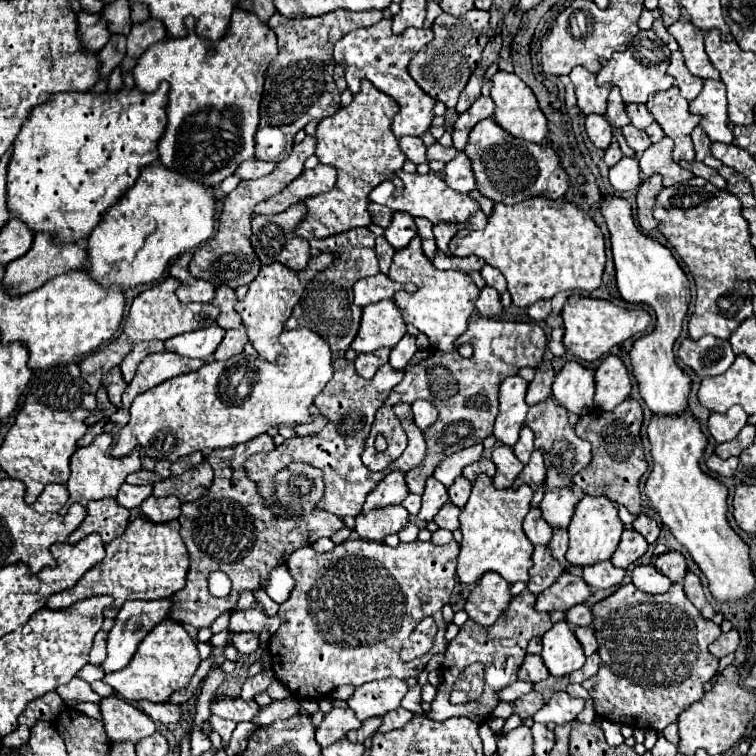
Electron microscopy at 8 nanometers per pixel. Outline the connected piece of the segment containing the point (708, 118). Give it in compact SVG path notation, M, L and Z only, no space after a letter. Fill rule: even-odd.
M704 80L704 88L696 100L690 102L690 112L702 116L700 126L712 142L730 144L734 140L726 116L726 90L722 80Z

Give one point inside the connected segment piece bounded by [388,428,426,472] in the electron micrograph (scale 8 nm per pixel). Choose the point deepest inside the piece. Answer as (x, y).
(411, 457)

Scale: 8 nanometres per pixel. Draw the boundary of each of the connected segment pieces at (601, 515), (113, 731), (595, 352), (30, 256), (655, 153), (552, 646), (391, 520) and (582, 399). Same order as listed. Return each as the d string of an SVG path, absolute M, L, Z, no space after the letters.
M584 494L584 498L576 504L572 522L568 526L568 534L570 534L570 548L566 552L568 562L574 566L586 566L586 564L594 564L598 560L608 560L612 556L612 552L618 548L622 530L624 530L624 524L618 518L618 508L608 496Z
M118 696L102 698L100 710L104 730L112 742L138 744L142 738L152 736L156 732L154 720L150 716L146 716L142 710L134 708L130 702Z
M570 296L562 308L562 320L564 320L564 346L570 354L574 354L578 360L594 362L602 358L612 346L624 342L626 338L632 338L640 332L644 332L652 318L644 308L620 308L610 300L598 300L588 296Z
M34 234L34 242L32 248L18 260L10 262L6 266L4 278L2 278L2 286L6 290L6 294L10 296L20 296L20 294L28 294L40 286L44 286L44 282L52 280L54 276L60 274L68 274L72 270L82 270L86 266L86 248L82 244L68 244L68 246L52 246L48 234Z
M662 138L640 156L640 170L646 178L652 174L660 174L664 178L664 186L672 186L694 176L690 170L672 160L672 146L674 142L670 138Z
M566 620L556 622L542 636L542 660L552 676L566 676L578 670L586 656L580 650L580 642Z
M388 506L374 510L370 514L356 516L356 532L364 540L380 542L390 534L398 534L410 522L408 510L404 506Z
M566 362L556 374L552 394L566 410L582 416L594 408L594 370L578 362Z

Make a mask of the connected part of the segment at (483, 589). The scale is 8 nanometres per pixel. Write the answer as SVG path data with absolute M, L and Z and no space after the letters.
M488 572L478 580L464 608L476 624L488 626L498 620L498 616L508 608L510 600L510 584L498 572Z

